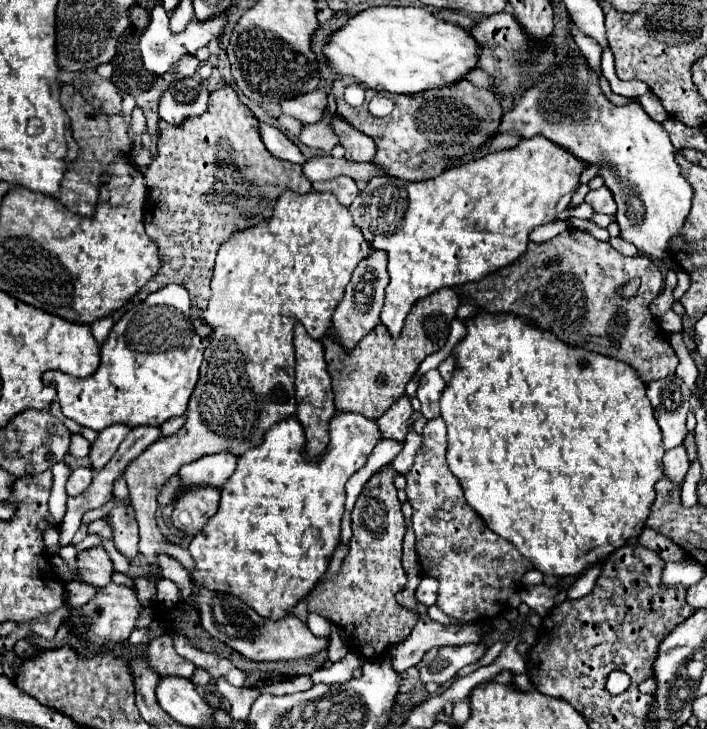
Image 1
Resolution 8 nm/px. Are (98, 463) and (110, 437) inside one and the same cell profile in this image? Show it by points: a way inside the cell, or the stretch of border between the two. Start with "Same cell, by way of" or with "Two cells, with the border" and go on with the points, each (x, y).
Same cell, by way of (103, 459), (105, 450)

